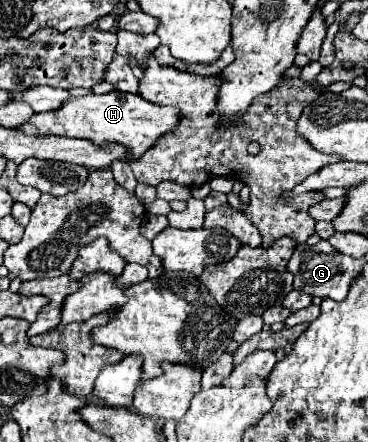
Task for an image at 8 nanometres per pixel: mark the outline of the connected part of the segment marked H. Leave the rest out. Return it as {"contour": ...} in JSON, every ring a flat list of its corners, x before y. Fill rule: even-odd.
{"contour":[[109,91,103,95,87,93,83,97,69,97,69,103,61,111,35,113,29,123,23,123,19,129,25,135,63,135,63,137,81,137,91,139,93,143,115,141,133,149,131,157,141,157,157,137,167,131,173,131,179,123,179,109,153,105,147,99,135,93]]}

